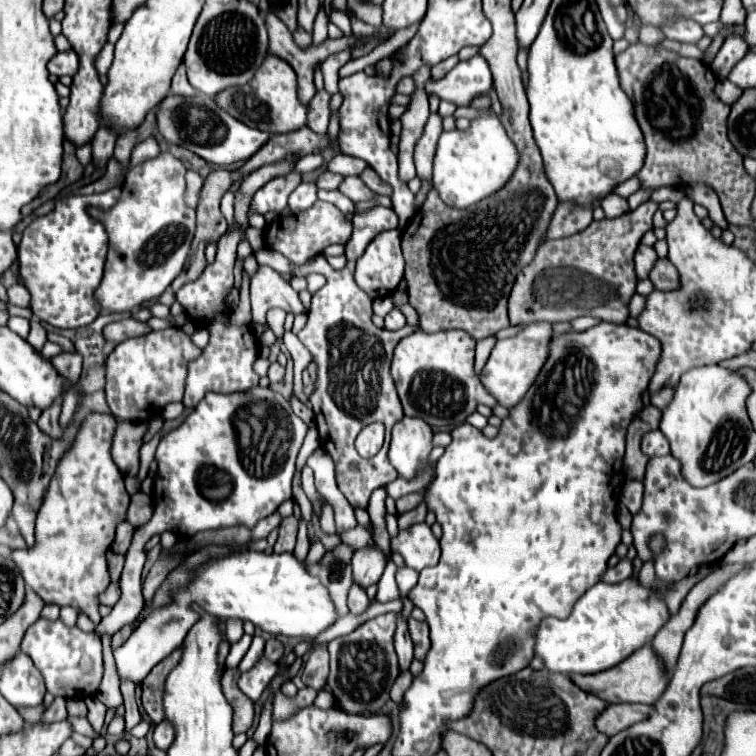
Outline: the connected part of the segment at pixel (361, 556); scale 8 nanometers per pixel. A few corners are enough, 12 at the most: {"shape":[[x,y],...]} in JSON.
{"shape":[[378,546],[354,552],[354,580],[376,584],[390,560]]}

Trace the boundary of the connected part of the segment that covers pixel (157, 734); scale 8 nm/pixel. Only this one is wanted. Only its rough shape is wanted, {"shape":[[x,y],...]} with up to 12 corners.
{"shape":[[158,724],[154,728],[154,744],[160,750],[166,750],[174,732],[170,726]]}

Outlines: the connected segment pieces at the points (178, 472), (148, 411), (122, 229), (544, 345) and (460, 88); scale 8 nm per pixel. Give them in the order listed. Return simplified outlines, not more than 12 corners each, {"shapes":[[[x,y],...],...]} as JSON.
{"shapes":[[[210,392],[156,450],[154,516],[122,596],[142,612],[142,546],[252,528],[290,500],[308,426],[282,394]],[[180,328],[106,358],[116,420],[150,422],[184,394],[200,348]],[[168,152],[110,212],[98,302],[130,312],[184,270],[196,210]],[[532,322],[498,340],[484,388],[514,408],[538,378],[554,330]],[[482,56],[458,62],[426,92],[466,106],[492,86]]]}

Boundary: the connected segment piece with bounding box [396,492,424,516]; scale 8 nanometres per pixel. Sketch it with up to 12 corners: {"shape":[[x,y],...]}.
{"shape":[[420,492],[396,500],[396,514],[412,510],[424,500]]}

